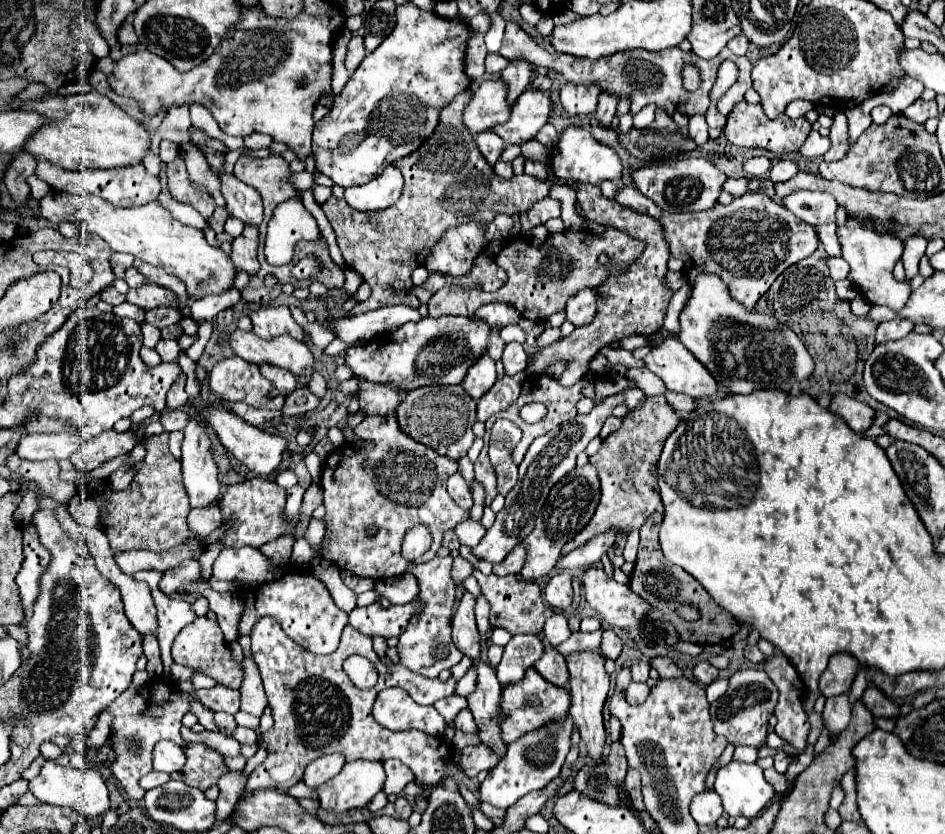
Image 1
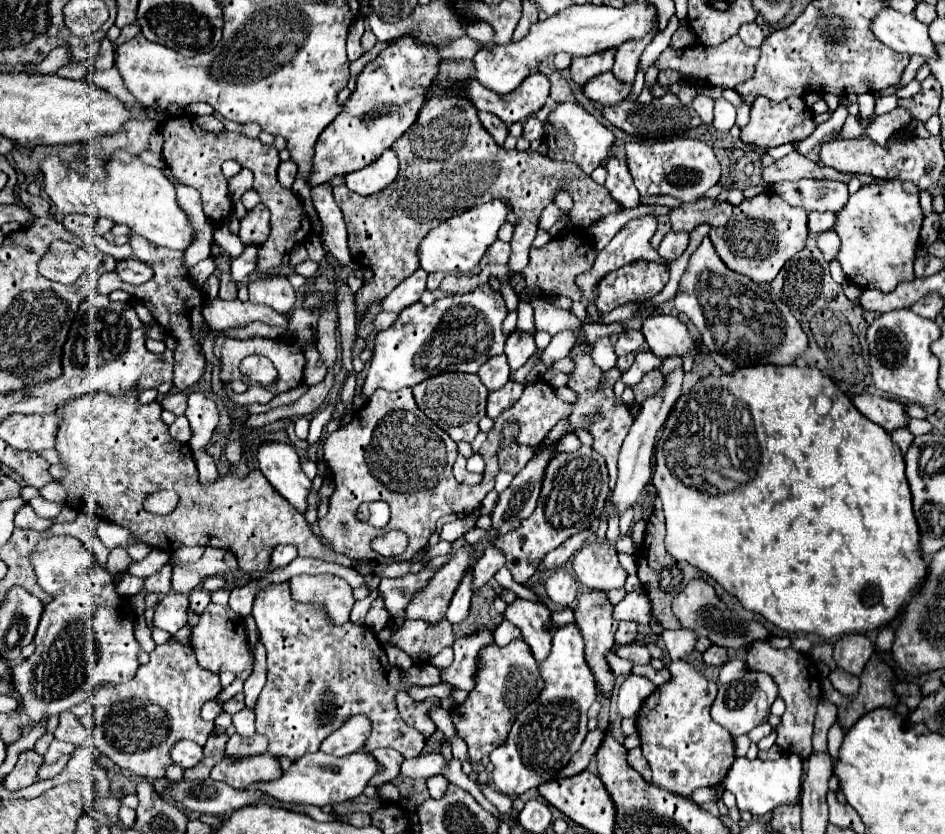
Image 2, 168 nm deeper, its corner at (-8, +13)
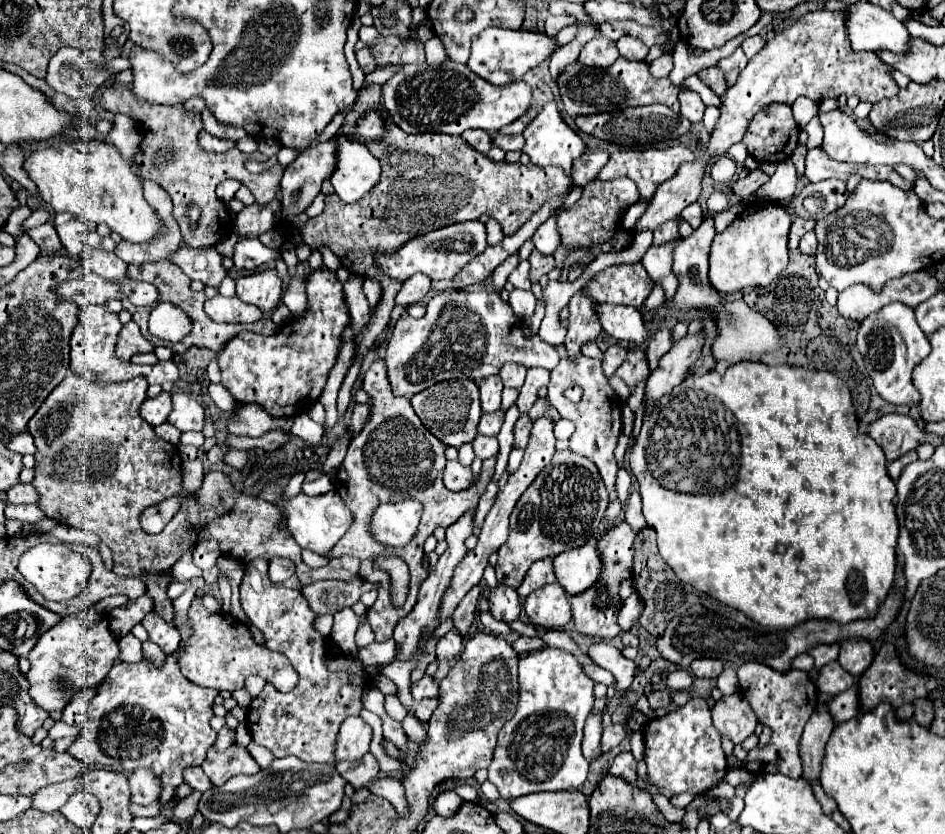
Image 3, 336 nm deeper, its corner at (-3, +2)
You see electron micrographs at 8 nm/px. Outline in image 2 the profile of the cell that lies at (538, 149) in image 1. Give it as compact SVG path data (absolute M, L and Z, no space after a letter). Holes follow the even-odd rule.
M530 116L524 124L524 138L526 140L542 140L542 134L544 134L544 126L542 122L536 118L536 116Z

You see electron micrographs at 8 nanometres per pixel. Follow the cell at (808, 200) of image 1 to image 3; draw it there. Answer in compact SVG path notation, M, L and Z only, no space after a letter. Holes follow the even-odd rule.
M827 179L807 185L797 197L793 197L791 207L797 217L819 221L831 211L843 207L847 201L847 185L839 179Z

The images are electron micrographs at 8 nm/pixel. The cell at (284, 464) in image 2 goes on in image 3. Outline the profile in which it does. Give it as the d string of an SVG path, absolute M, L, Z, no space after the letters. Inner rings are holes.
M329 491L323 497L307 497L303 493L299 493L293 499L279 499L275 503L281 511L287 513L289 519L289 531L293 533L295 541L303 547L303 549L311 549L317 555L327 555L327 551L331 551L331 547L347 533L349 525L351 525L351 511L347 511L347 505L341 503L341 497L337 491Z

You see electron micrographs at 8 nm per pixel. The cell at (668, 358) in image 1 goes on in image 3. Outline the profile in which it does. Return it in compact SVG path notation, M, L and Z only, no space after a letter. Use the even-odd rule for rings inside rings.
M595 303L595 313L603 331L619 341L633 341L635 345L645 345L649 331L641 321L641 313L635 307L615 307L609 303Z

